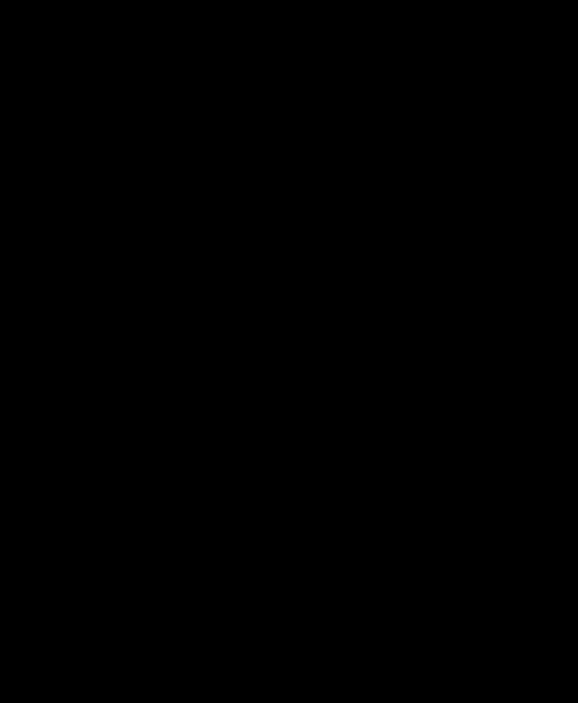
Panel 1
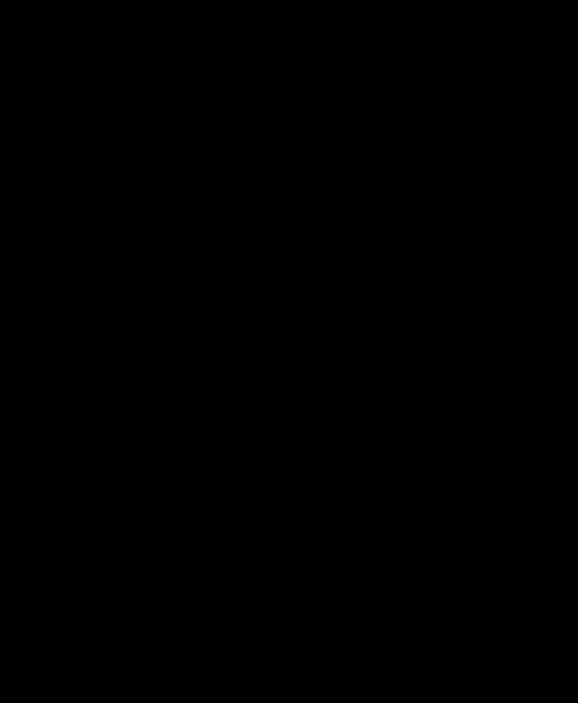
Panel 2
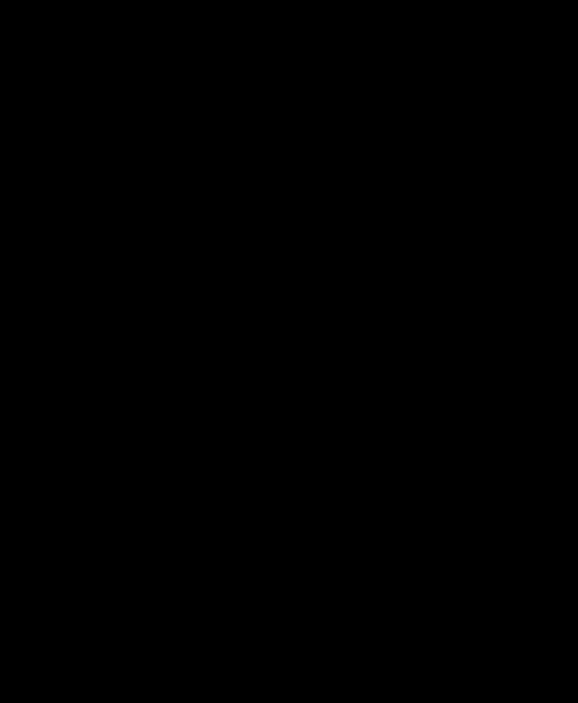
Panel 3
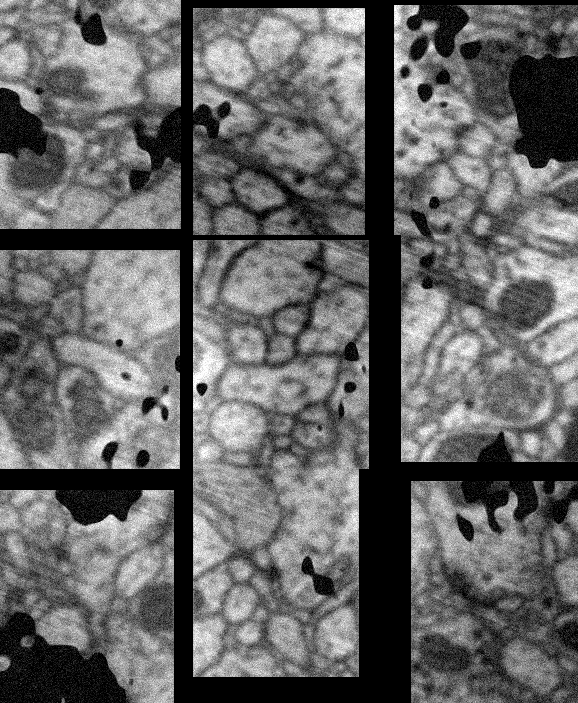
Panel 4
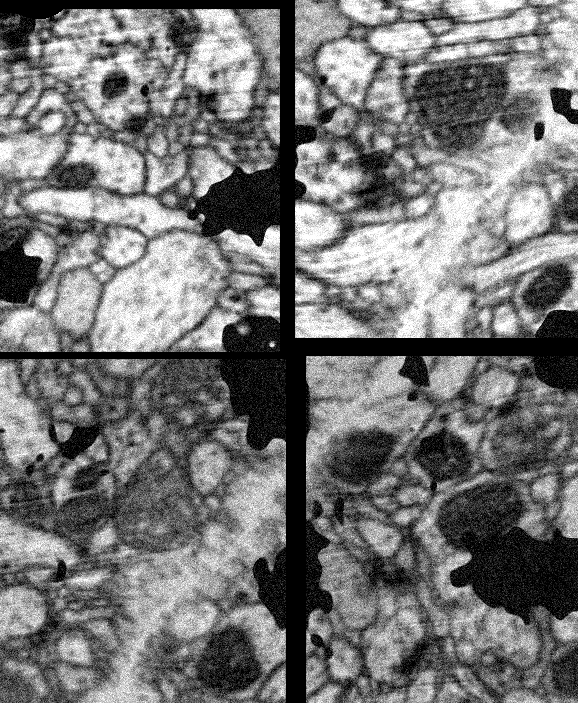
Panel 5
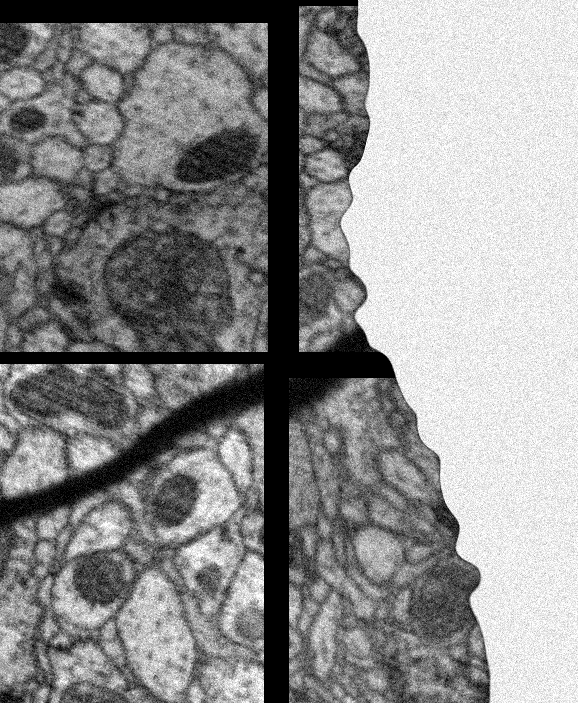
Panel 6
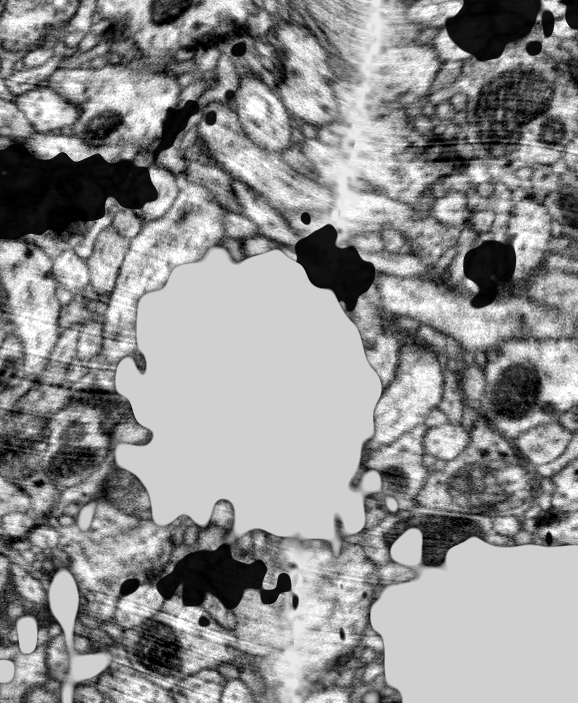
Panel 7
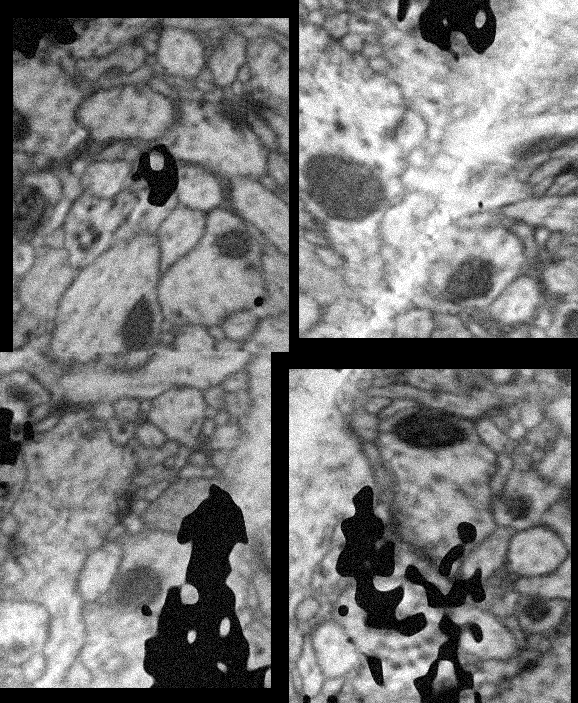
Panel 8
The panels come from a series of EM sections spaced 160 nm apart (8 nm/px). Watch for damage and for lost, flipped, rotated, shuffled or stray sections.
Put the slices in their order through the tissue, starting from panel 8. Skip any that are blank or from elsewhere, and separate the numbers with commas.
8, 4, 7, 5, 6

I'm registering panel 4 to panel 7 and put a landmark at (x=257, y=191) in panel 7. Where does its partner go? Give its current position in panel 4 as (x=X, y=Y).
(x=252, y=140)

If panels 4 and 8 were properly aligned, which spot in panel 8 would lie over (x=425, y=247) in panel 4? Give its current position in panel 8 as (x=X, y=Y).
(x=370, y=268)

